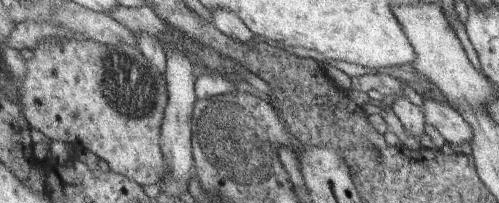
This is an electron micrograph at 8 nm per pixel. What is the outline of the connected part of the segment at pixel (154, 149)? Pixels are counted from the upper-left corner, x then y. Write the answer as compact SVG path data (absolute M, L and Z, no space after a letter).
M82 38L70 40L64 44L44 43L38 44L34 52L29 52L26 55L26 76L24 76L24 84L20 90L20 100L23 104L23 115L26 117L28 124L46 135L52 141L61 141L63 143L70 143L76 147L77 150L89 150L94 152L100 159L104 160L111 171L116 174L124 175L143 186L147 184L159 184L164 180L164 174L168 173L168 164L162 156L162 128L164 124L164 112L167 112L168 106L168 81L162 72L158 72L158 68L154 68L139 48L128 46L127 44L102 44L98 41L88 40Z

